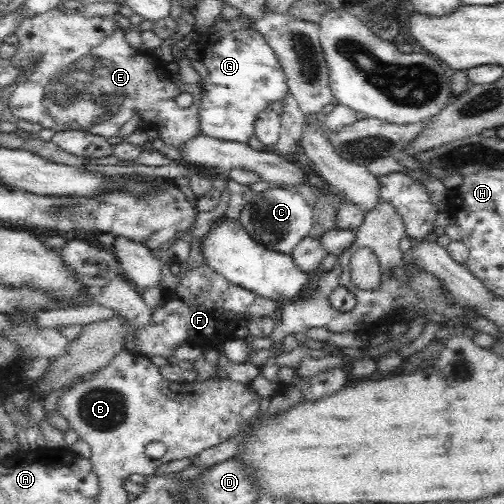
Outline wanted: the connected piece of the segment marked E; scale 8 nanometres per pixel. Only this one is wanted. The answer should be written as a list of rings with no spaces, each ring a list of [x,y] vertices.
[[[61,5],[44,14],[32,18],[25,17],[17,24],[15,32],[19,45],[15,54],[9,58],[12,66],[20,68],[24,64],[30,64],[30,58],[37,58],[39,61],[27,76],[25,83],[16,86],[9,98],[8,108],[14,117],[40,124],[43,129],[48,128],[55,134],[76,130],[109,139],[117,136],[121,126],[131,120],[134,114],[138,114],[144,122],[144,129],[155,129],[160,140],[176,150],[182,149],[189,140],[200,137],[202,133],[198,110],[202,91],[198,84],[179,84],[184,87],[184,92],[190,92],[193,97],[193,103],[187,109],[170,102],[178,96],[179,86],[176,87],[176,94],[160,94],[160,88],[154,88],[156,80],[152,78],[156,76],[156,68],[160,68],[160,64],[156,64],[154,58],[150,58],[150,53],[140,54],[139,49],[131,47],[124,39],[125,30],[112,19],[112,16],[85,17],[76,11],[77,9],[66,9]]]

